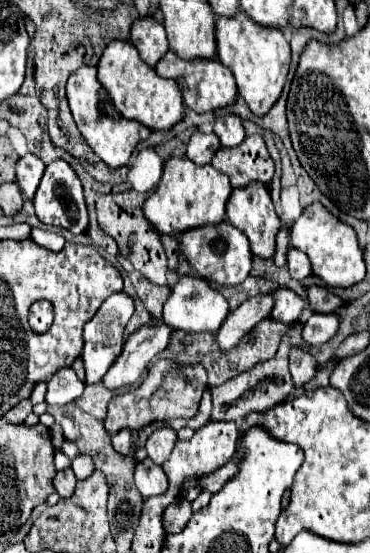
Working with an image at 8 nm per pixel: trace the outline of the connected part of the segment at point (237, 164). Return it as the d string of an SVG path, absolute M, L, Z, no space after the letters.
M259 134L247 136L235 148L219 148L211 164L215 170L229 176L233 188L243 188L251 180L269 184L275 172L265 140Z

